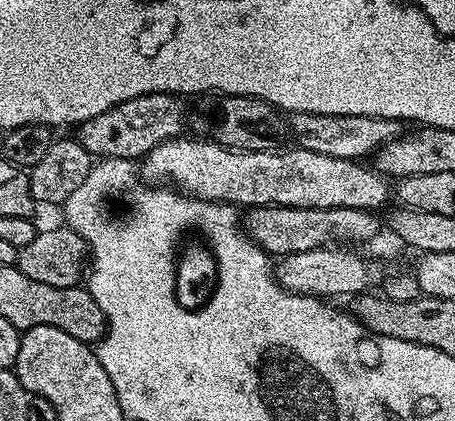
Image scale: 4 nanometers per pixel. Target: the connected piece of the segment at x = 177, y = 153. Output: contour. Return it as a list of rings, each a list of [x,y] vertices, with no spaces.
[[[185,139],[168,140],[155,146],[155,150],[140,161],[140,175],[154,180],[157,183],[154,185],[172,186],[196,200],[231,204],[245,210],[265,208],[270,204],[292,208],[350,208],[367,212],[383,207],[389,196],[391,200],[390,181],[365,162],[331,158],[296,146],[290,147],[290,152],[237,152],[208,139]]]

